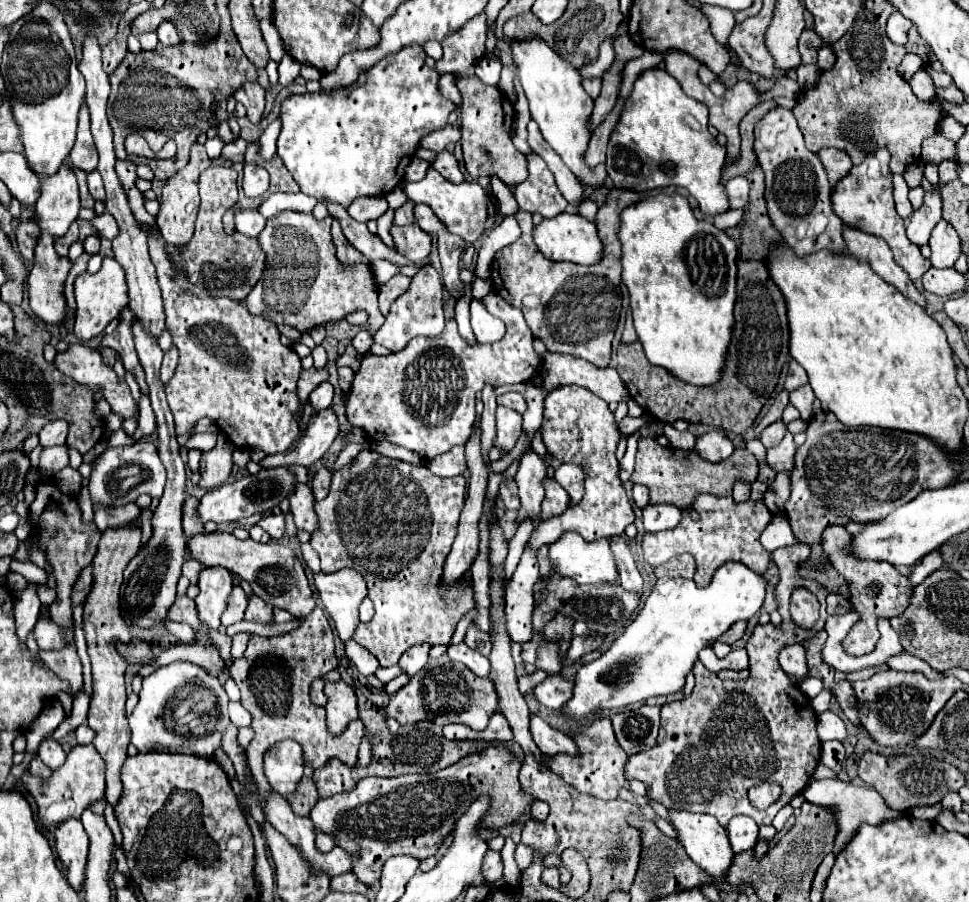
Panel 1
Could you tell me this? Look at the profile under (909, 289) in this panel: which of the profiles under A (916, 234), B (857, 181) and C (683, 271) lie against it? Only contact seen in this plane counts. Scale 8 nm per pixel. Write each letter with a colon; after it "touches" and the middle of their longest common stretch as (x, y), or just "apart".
A: apart
B: touches (888, 246)
C: apart

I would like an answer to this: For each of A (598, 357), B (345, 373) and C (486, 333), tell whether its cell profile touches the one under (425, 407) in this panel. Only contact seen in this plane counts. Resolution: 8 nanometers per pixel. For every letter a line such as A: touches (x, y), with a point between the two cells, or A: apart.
A: touches (516, 308)
B: touches (351, 383)
C: touches (501, 336)

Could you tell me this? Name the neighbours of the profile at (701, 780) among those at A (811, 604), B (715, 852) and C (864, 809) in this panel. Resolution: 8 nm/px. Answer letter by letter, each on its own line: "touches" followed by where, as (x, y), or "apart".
A: touches (789, 606)
B: touches (699, 812)
C: touches (807, 784)

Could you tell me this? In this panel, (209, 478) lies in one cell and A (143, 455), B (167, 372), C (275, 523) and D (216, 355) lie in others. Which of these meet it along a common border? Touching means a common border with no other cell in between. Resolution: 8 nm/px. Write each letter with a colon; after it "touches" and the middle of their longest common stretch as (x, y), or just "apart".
A: apart
B: apart
C: apart
D: touches (227, 438)

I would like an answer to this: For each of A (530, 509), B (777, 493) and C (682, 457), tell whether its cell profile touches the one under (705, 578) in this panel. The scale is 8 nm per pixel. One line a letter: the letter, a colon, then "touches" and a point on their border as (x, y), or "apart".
A: apart
B: touches (767, 506)
C: touches (705, 492)

